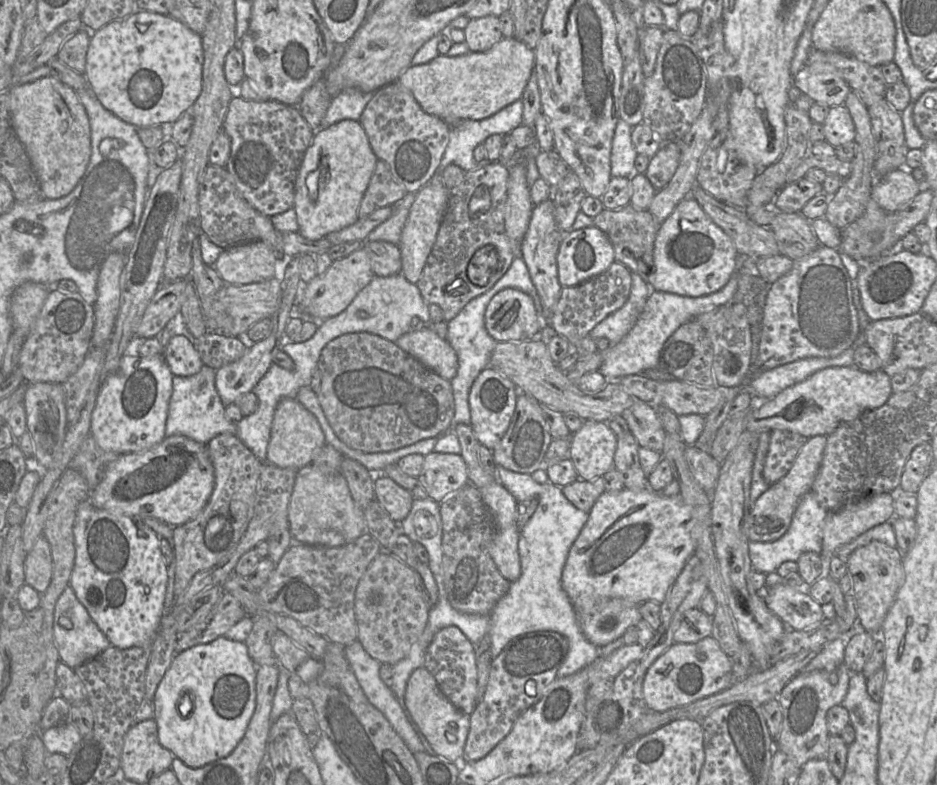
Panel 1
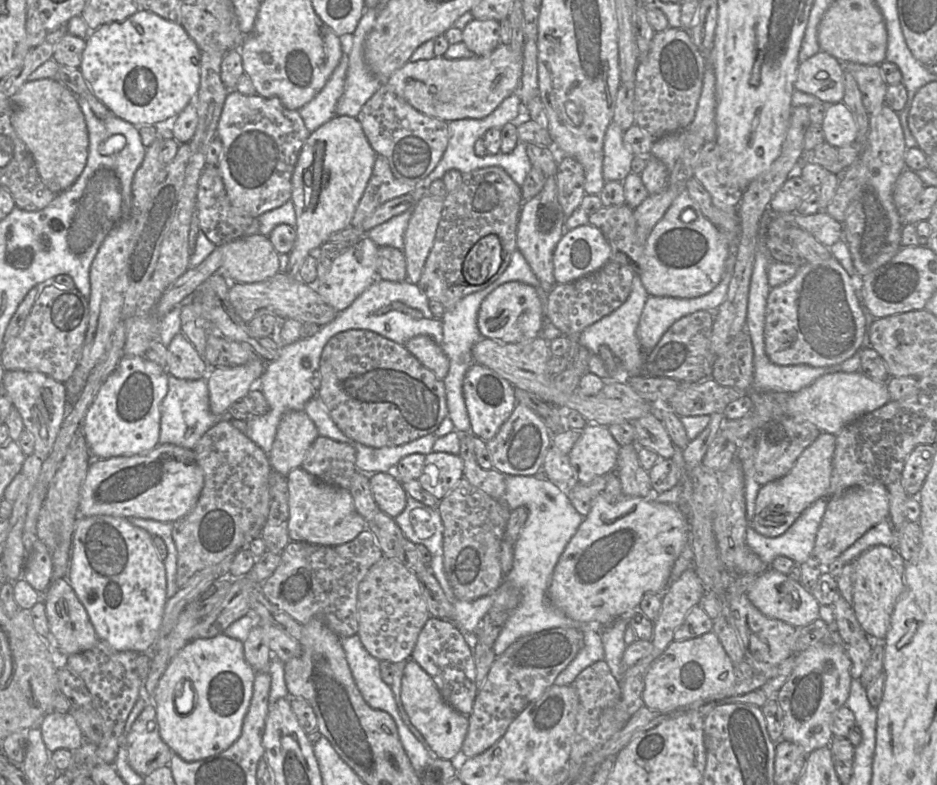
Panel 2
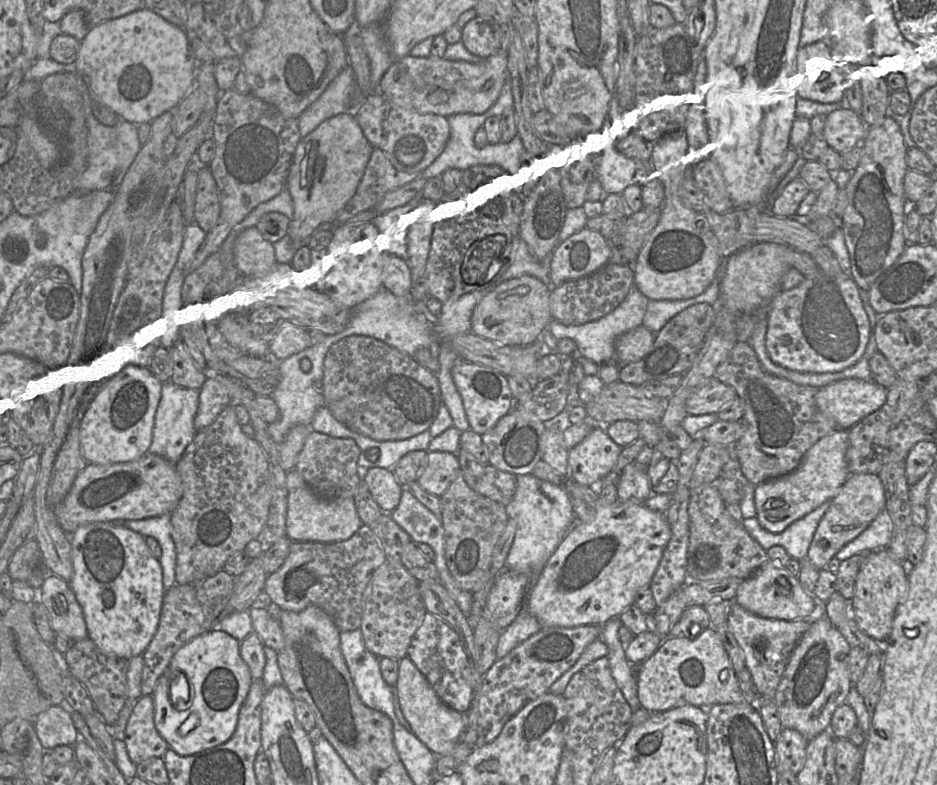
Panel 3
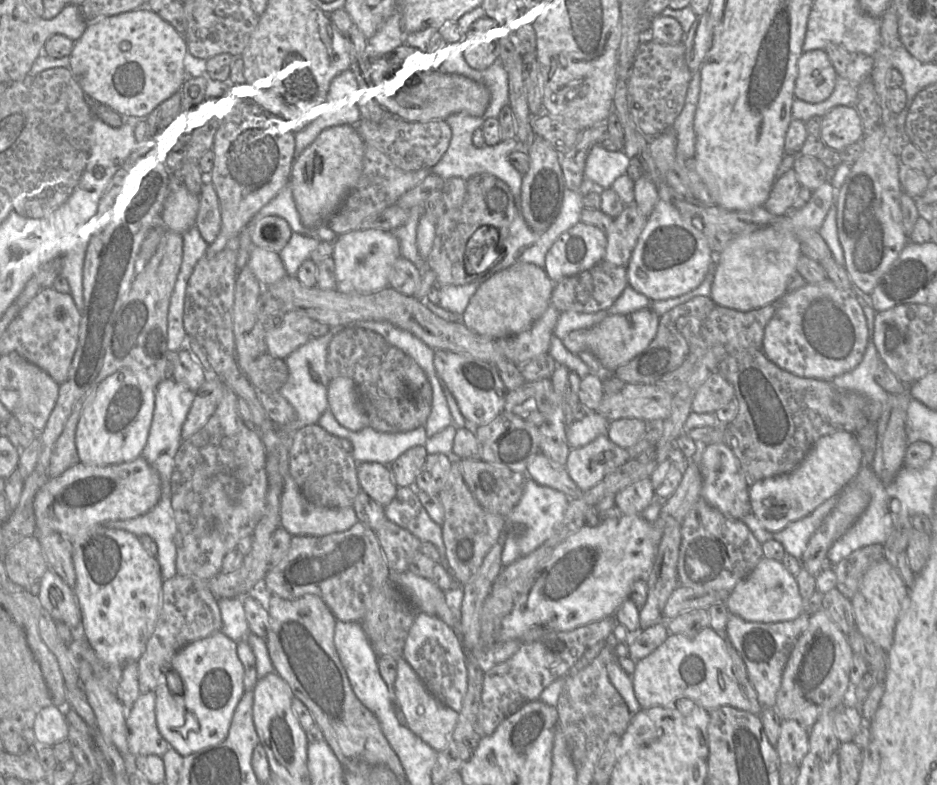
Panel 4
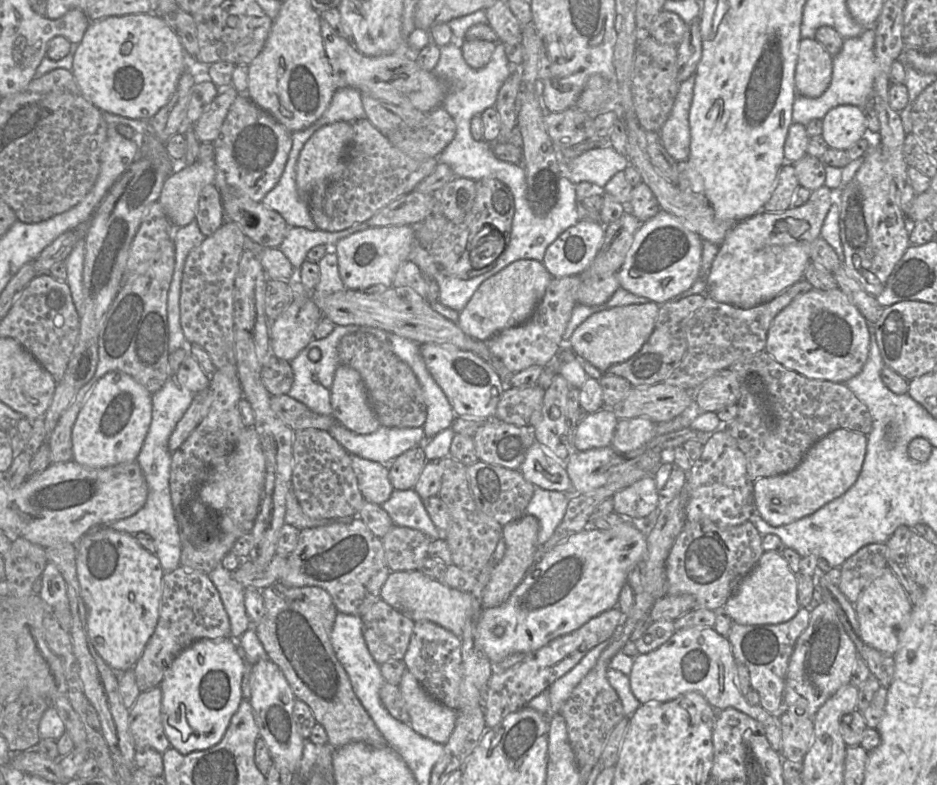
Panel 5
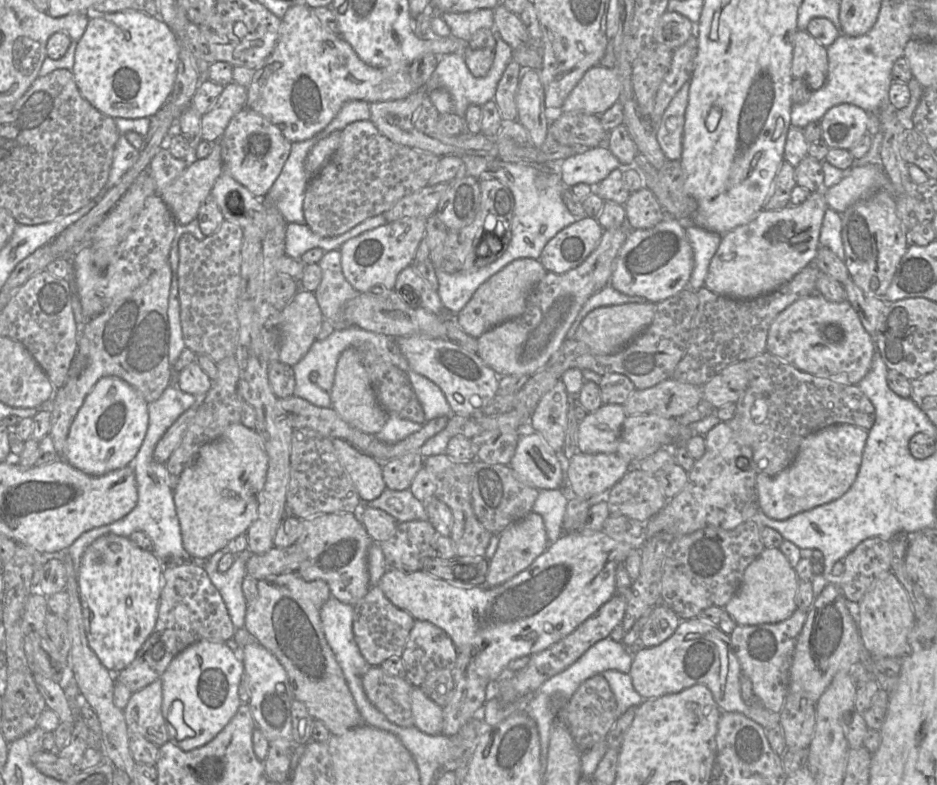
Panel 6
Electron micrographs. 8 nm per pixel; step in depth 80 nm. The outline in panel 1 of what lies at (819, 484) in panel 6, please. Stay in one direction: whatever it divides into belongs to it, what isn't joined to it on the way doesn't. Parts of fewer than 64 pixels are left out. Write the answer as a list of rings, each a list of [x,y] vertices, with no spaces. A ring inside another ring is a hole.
[[[816,435],[808,439],[802,446],[789,472],[779,481],[770,485],[762,493],[754,505],[750,506],[745,520],[745,533],[749,541],[773,542],[781,538],[788,530],[800,499],[812,489],[819,471],[827,436]]]

